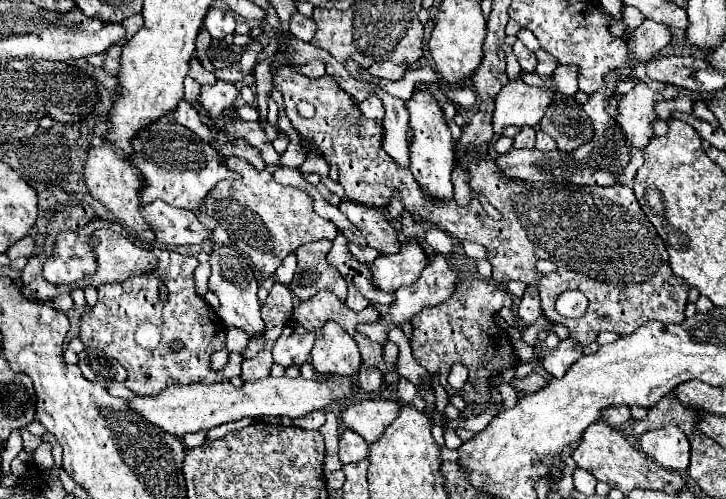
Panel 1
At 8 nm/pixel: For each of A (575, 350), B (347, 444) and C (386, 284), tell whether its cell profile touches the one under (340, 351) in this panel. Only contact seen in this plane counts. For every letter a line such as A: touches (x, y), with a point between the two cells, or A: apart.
A: apart
B: apart
C: apart

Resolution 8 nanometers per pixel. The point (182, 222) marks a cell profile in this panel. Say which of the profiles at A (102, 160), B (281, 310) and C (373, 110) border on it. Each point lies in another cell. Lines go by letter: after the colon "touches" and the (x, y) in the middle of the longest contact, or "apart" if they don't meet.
A: touches (146, 223)
B: apart
C: apart

